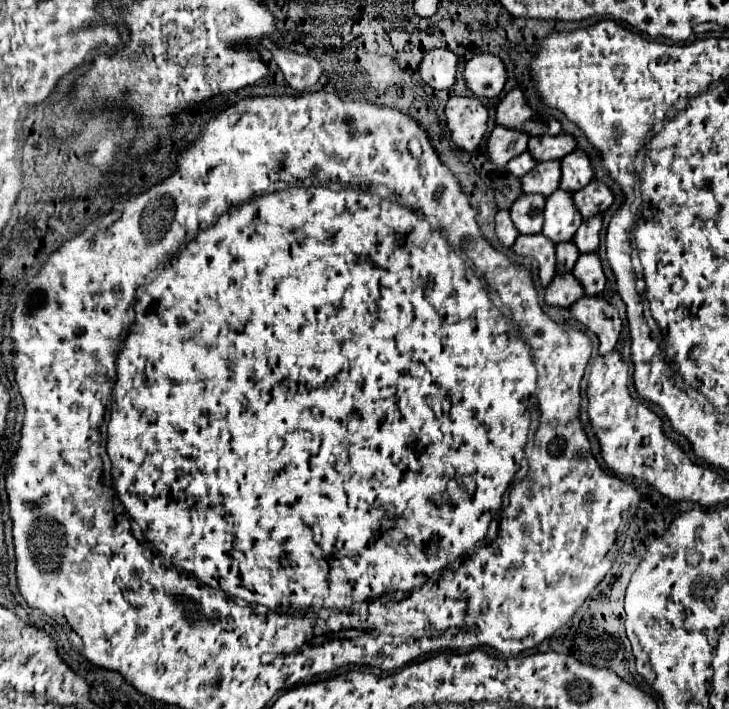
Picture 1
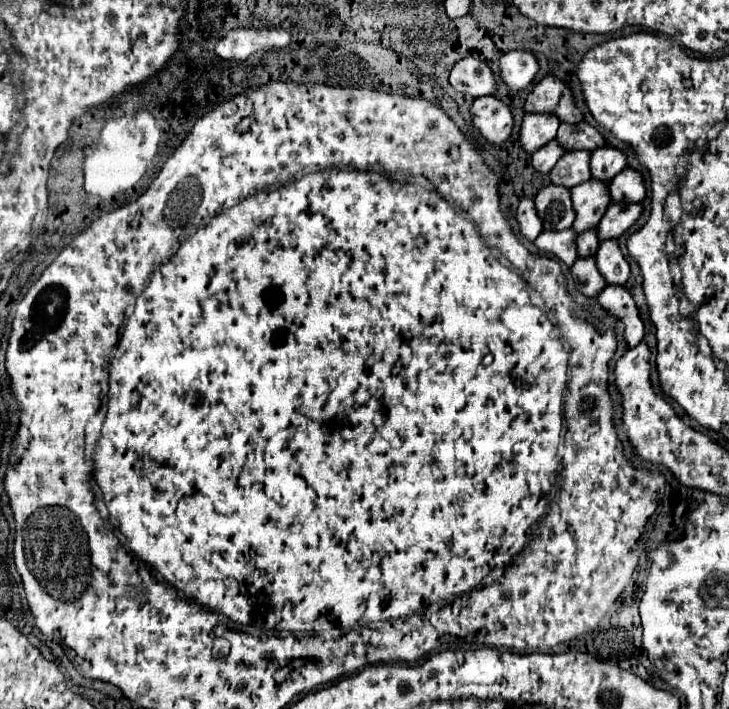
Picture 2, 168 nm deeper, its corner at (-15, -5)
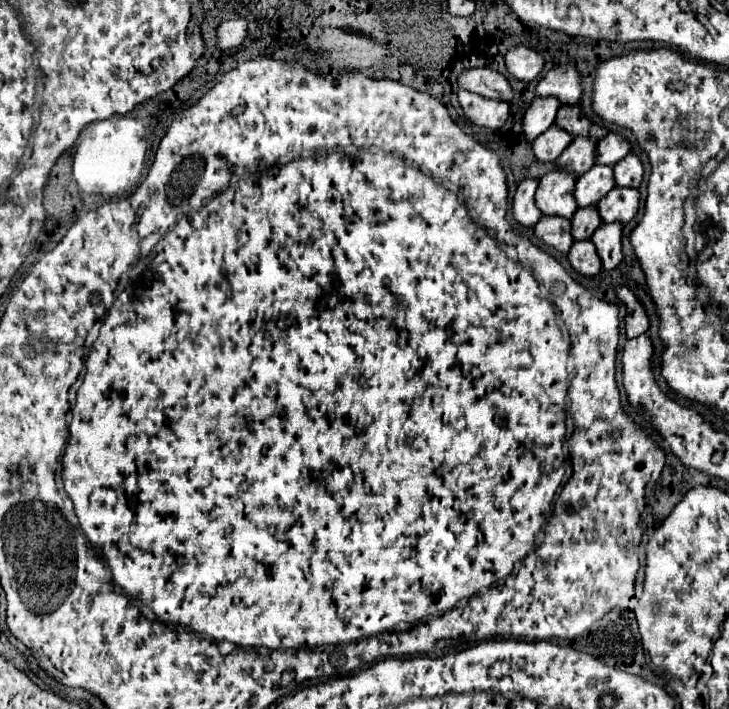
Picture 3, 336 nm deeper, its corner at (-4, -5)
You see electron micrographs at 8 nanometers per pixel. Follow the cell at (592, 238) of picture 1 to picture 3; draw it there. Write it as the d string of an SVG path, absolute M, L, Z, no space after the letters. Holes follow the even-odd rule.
M612 188L600 202L598 214L602 222L630 222L638 212L640 192L632 188Z

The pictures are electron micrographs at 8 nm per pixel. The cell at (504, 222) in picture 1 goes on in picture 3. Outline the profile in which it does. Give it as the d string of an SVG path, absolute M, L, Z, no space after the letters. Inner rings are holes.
M522 180L518 184L518 190L514 194L512 202L512 216L522 226L534 226L540 220L540 210L534 204L534 192L536 192L538 180Z

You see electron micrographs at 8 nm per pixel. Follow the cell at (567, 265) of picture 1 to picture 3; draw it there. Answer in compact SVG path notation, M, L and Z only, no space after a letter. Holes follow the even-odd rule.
M596 206L578 208L570 222L572 222L572 238L574 240L590 240L594 230L602 224L602 220L596 212Z

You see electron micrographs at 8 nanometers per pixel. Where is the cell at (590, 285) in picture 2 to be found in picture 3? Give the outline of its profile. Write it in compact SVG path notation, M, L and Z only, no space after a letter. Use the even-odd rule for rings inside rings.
M590 240L574 242L568 252L568 260L570 260L572 268L584 278L594 278L600 272L600 258Z

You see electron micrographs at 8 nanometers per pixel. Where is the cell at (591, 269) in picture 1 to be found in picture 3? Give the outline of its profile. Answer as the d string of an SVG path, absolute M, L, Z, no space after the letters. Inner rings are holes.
M612 222L612 224L602 224L596 234L592 236L592 242L596 246L596 252L600 254L602 270L610 272L622 262L622 224Z

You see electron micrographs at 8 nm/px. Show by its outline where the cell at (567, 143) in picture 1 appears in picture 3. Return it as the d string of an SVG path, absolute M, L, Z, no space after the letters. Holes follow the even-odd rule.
M560 106L558 116L556 116L556 126L566 130L570 136L592 136L596 140L604 138L608 134L606 128L592 124L578 106Z

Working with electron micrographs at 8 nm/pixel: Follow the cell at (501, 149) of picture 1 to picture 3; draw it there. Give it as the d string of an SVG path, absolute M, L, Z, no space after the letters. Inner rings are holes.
M534 98L530 108L524 112L522 118L522 130L528 142L538 138L544 130L548 130L554 124L556 112L560 108L560 102L556 98Z

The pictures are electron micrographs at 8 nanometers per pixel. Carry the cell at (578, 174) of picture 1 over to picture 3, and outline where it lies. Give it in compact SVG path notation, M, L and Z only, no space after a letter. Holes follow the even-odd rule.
M608 134L606 138L602 138L596 146L596 164L604 164L604 166L614 166L616 162L620 162L626 154L630 152L630 144L626 138L618 136L618 134Z

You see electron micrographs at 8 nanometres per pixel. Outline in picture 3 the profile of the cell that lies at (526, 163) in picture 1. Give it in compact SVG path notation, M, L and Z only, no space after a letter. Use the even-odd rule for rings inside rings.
M550 126L544 134L540 134L532 142L532 150L536 160L554 162L570 142L572 142L572 136L568 136L568 132L560 130L558 126Z

